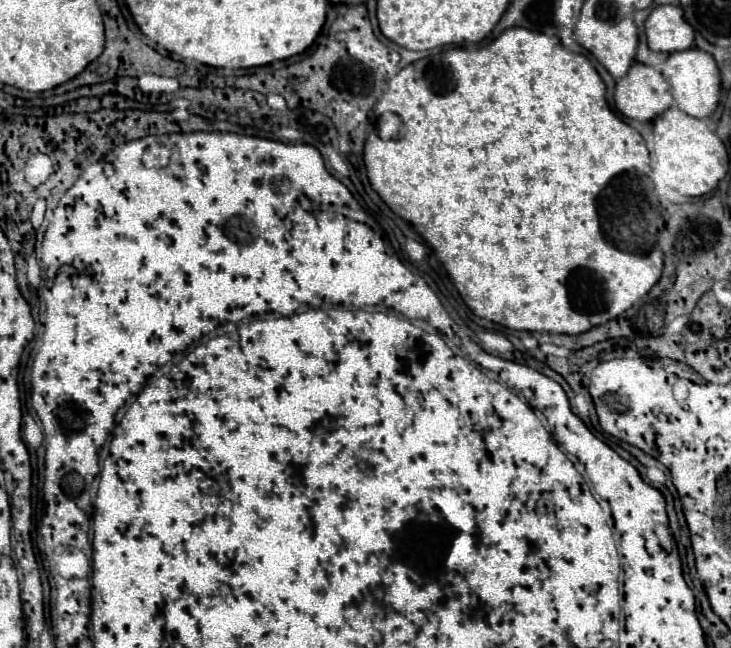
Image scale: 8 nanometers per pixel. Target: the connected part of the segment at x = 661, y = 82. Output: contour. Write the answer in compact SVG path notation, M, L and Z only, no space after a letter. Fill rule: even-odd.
M635 62L617 82L615 106L631 120L653 120L673 104L669 84L653 66Z

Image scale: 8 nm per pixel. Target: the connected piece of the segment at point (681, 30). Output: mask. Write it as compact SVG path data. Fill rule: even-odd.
M655 6L645 20L647 44L653 52L689 50L695 40L693 28L683 20L679 6Z

